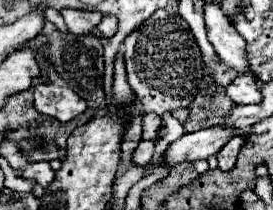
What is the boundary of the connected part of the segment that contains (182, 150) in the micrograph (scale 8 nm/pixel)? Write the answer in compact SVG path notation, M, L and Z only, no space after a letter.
M218 125L218 127L200 129L196 133L186 133L168 147L164 163L168 167L174 167L176 163L182 163L182 161L208 159L208 157L216 155L234 135L242 135L246 139L250 135L250 131L242 133L238 129Z

